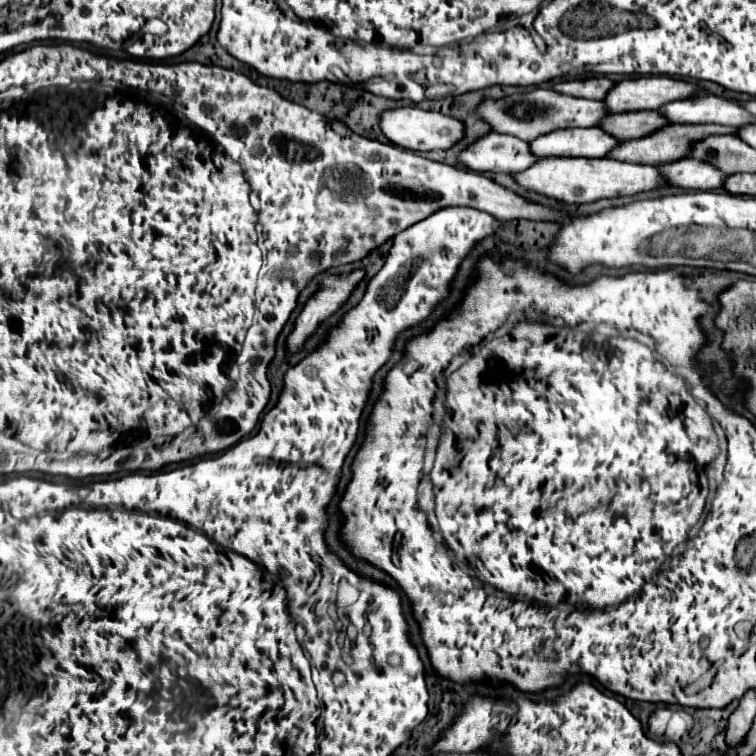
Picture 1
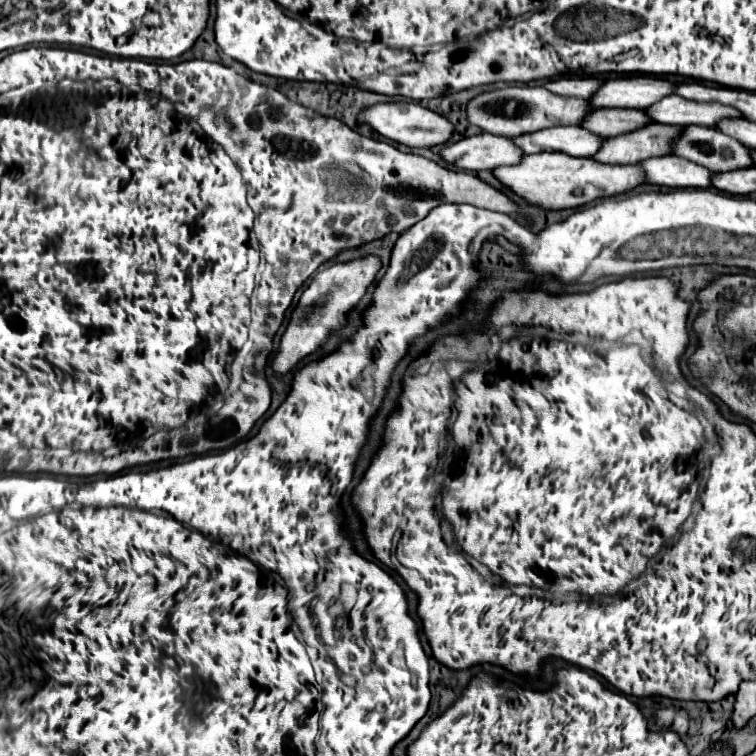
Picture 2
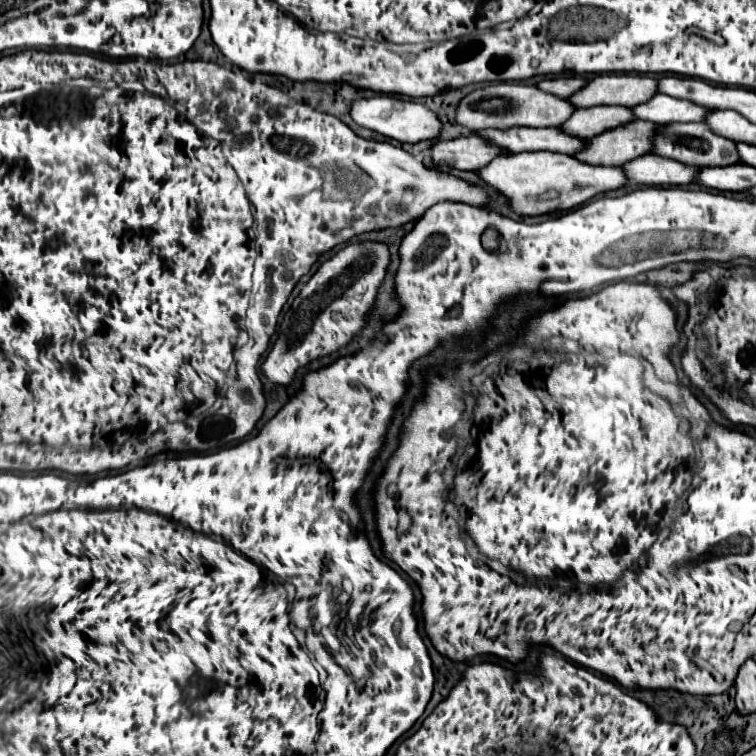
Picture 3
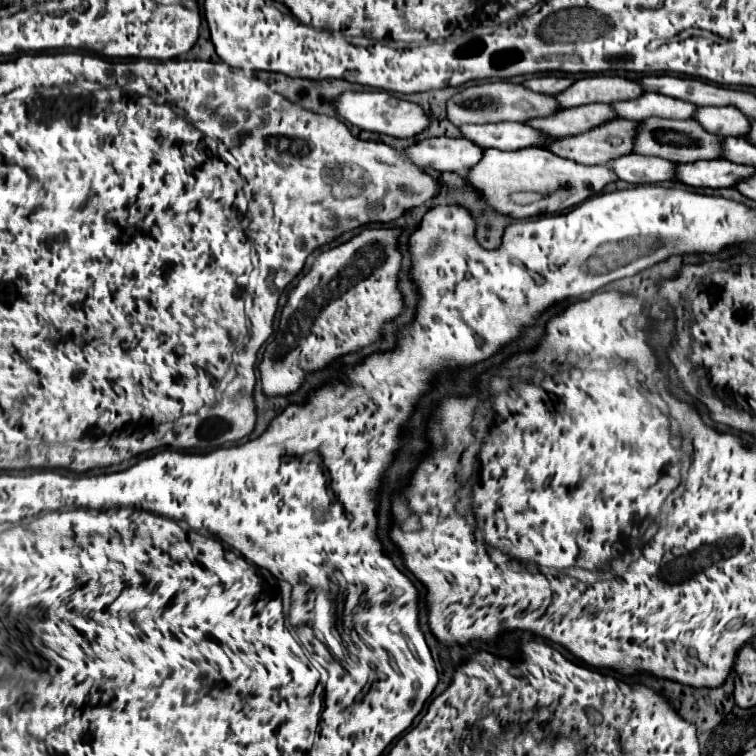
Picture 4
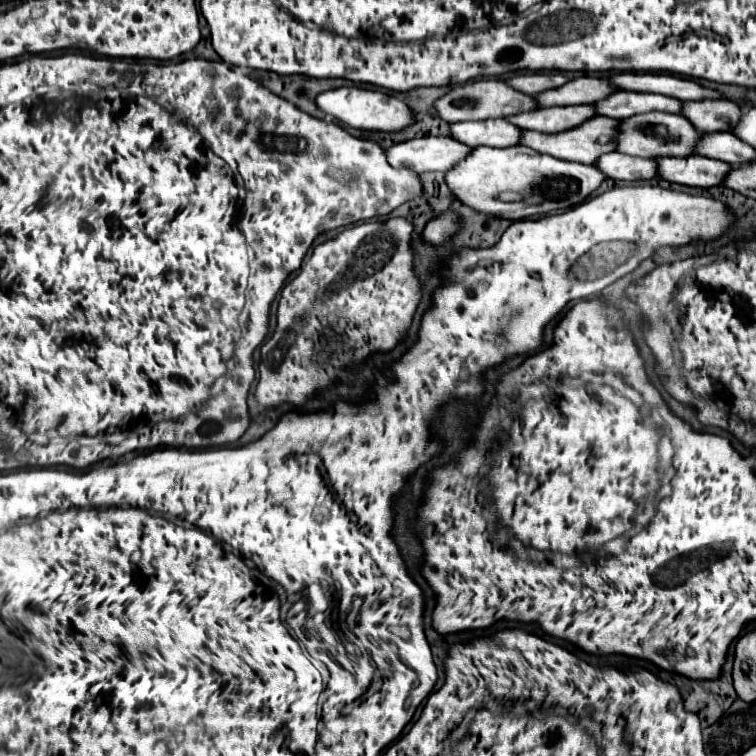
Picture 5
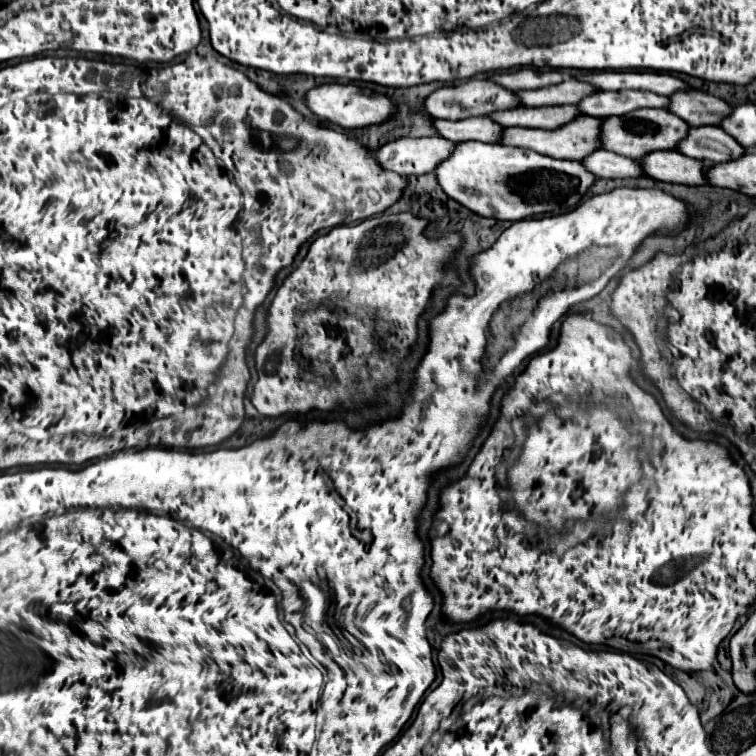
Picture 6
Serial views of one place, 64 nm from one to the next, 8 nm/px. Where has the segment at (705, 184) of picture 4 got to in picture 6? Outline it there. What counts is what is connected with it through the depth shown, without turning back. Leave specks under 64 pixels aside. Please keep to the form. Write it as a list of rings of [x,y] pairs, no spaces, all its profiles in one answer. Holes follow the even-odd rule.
[[[676,150],[650,152],[640,160],[640,166],[644,176],[660,182],[674,182],[674,184],[688,184],[688,186],[706,184],[704,178],[706,162],[688,158]]]

